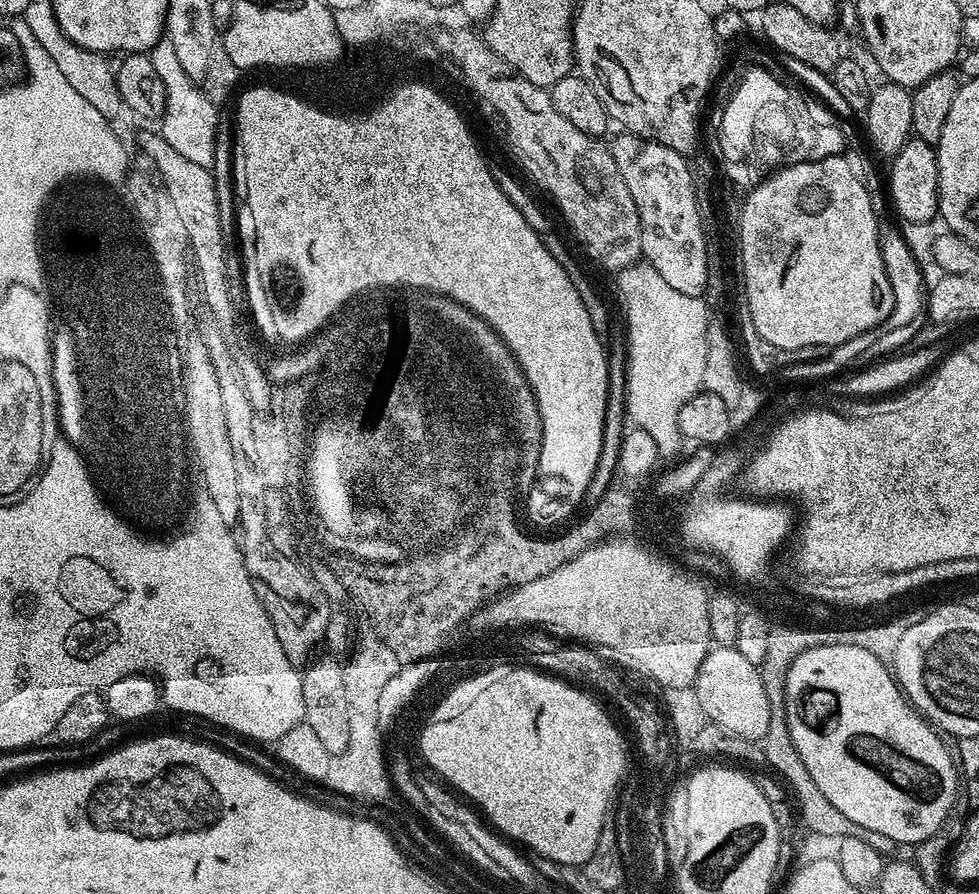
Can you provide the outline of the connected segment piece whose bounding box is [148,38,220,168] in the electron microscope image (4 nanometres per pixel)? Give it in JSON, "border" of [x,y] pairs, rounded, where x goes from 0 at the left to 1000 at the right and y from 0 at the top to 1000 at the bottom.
{"border":[[[164,43],[151,62],[161,87],[165,88],[165,94],[170,98],[170,123],[163,133],[164,143],[161,143],[163,151],[182,169],[182,172],[194,181],[201,182],[207,188],[216,188],[221,179],[220,150],[225,126],[222,117],[190,83],[182,60],[179,59],[177,47]]]}

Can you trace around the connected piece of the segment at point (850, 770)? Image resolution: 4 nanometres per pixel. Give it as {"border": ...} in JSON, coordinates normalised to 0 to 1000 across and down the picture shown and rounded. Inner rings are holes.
{"border":[[[845,720],[836,723],[831,727],[823,727],[823,732],[815,732],[803,754],[803,767],[801,768],[801,789],[803,790],[803,812],[809,827],[811,839],[815,839],[815,848],[827,861],[827,870],[831,870],[831,879],[844,888],[848,902],[852,906],[860,906],[868,919],[872,919],[883,931],[896,931],[905,937],[913,937],[921,946],[935,946],[941,944],[950,933],[954,933],[962,924],[962,919],[974,907],[972,899],[977,895],[977,881],[979,886],[979,859],[972,852],[966,836],[957,823],[957,815],[941,798],[932,791],[925,782],[920,768],[915,764],[908,744],[898,738],[889,727],[880,727],[880,723],[868,723],[867,720]]]}

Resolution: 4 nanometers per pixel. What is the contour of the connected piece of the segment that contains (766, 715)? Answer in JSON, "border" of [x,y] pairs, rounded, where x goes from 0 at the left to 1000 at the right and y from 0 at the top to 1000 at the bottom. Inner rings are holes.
{"border":[[[731,723],[723,728],[711,755],[709,773],[726,809],[735,810],[746,821],[758,827],[779,829],[782,812],[787,812],[787,785],[782,785],[782,767],[778,767],[775,746],[768,744],[751,723]]]}

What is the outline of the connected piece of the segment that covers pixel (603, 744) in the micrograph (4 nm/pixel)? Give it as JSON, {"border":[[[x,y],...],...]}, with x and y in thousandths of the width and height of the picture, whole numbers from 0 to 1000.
{"border":[[[542,747],[518,748],[518,753],[510,758],[483,758],[482,765],[474,765],[466,770],[458,779],[458,784],[451,785],[449,796],[445,796],[445,802],[441,805],[441,814],[433,819],[433,840],[436,843],[437,855],[445,855],[449,859],[449,866],[465,872],[463,883],[471,890],[479,890],[481,898],[496,914],[497,921],[502,923],[508,932],[514,933],[520,941],[528,945],[536,944],[540,949],[540,954],[549,957],[556,957],[564,961],[567,965],[578,965],[594,969],[607,955],[607,946],[611,946],[611,933],[615,933],[615,919],[626,907],[627,896],[631,890],[631,883],[639,868],[639,860],[642,858],[641,841],[637,838],[637,823],[629,815],[629,810],[600,779],[597,774],[584,770],[583,764],[577,763],[566,755],[557,754],[555,751]]]}

